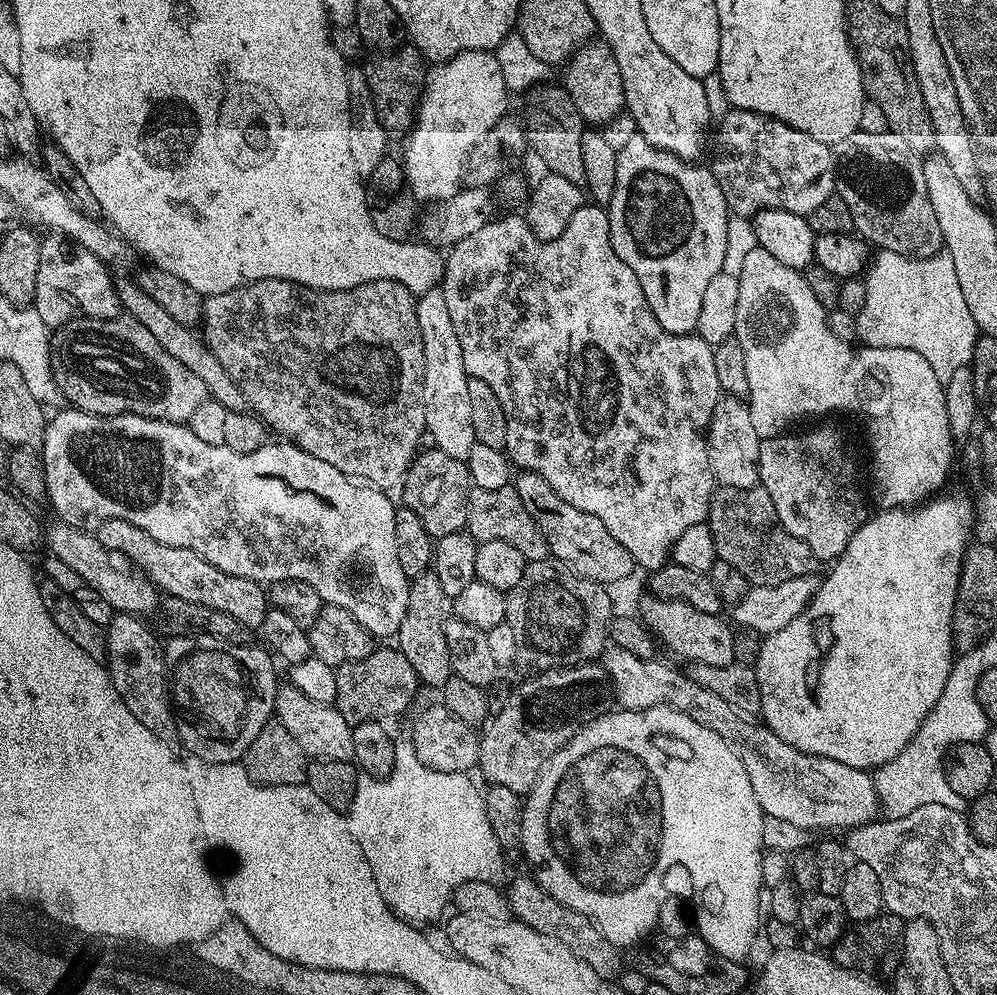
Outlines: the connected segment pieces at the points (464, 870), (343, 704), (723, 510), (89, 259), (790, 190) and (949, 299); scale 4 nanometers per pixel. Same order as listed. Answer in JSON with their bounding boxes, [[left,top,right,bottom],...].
[[346,738,506,930],[333,646,419,728],[708,486,817,585],[34,234,121,330],[710,107,836,218],[854,251,978,382]]

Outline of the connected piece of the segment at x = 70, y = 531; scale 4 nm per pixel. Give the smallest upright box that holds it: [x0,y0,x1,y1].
[46,523,162,618]

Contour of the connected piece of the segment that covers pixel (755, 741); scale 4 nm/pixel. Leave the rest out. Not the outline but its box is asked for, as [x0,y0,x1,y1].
[602,647,882,834]

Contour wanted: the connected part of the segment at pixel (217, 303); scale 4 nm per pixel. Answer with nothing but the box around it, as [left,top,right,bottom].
[202,280,425,490]

